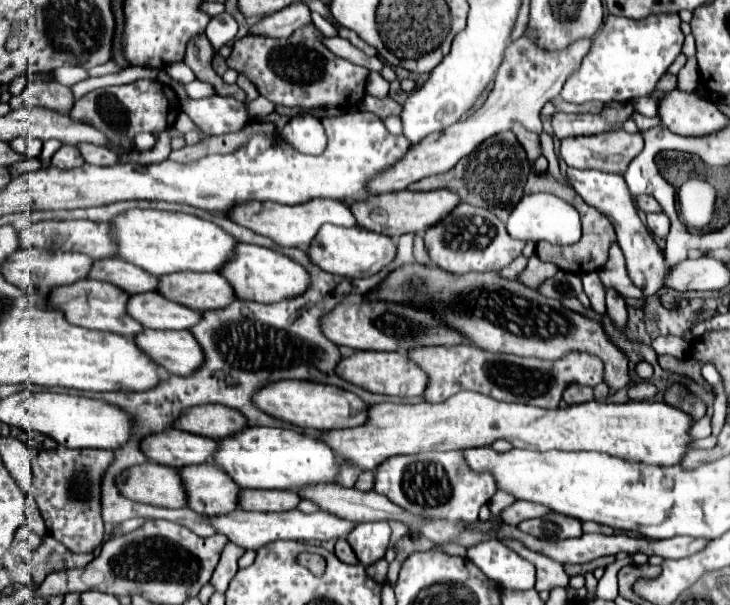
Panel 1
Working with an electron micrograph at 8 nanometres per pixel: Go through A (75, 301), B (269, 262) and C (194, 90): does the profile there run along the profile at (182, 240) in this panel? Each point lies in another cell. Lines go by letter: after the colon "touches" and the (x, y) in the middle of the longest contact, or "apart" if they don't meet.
A: apart
B: touches (230, 259)
C: apart

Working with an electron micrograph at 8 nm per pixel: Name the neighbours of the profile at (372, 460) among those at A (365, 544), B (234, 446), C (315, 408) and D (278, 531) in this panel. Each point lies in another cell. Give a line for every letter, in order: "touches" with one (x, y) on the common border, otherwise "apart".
A: apart
B: touches (329, 447)
C: touches (348, 427)
D: apart

